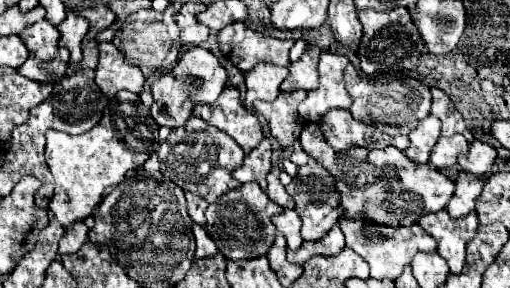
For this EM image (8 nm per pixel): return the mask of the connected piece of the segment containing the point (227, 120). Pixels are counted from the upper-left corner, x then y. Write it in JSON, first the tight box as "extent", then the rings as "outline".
{"extent":[194,85,262,153],"outline":[[[228,85],[216,103],[196,105],[194,115],[202,117],[208,125],[228,133],[246,153],[250,153],[262,139],[262,125],[256,115],[240,103],[240,91]]]}

